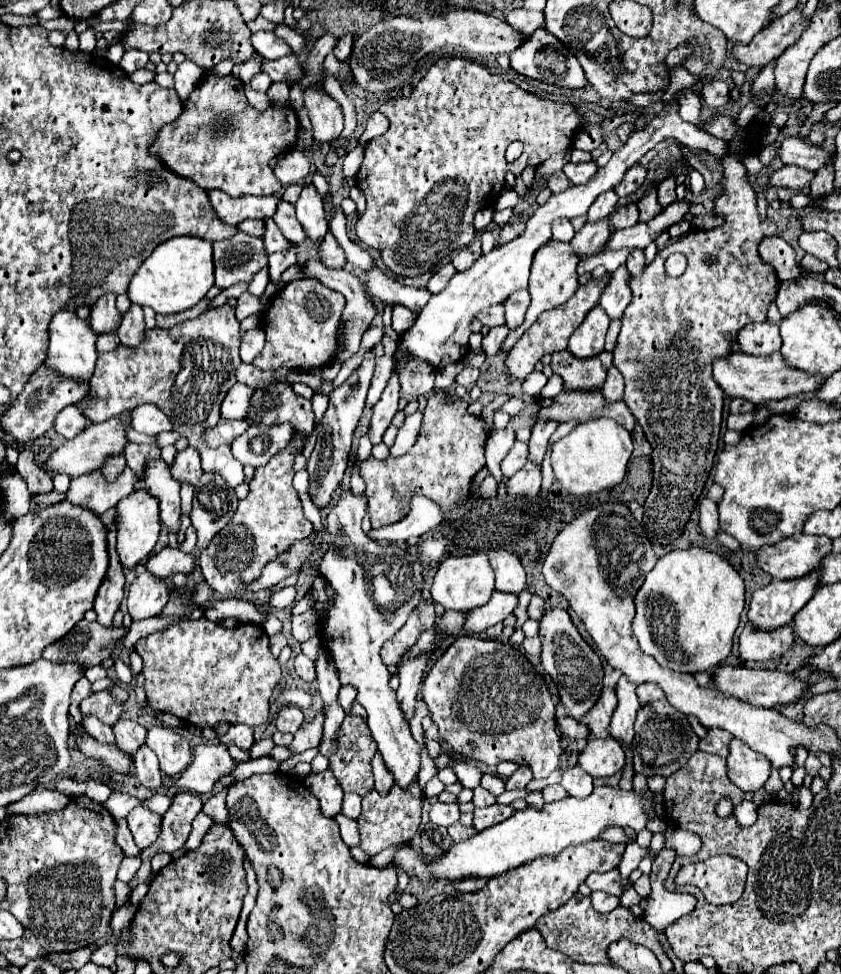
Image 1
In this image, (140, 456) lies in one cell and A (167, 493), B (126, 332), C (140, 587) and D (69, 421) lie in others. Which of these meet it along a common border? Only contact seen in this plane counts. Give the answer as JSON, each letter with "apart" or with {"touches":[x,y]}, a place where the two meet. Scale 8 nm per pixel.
{"A":{"touches":[147,462]},"B":"apart","C":"apart","D":"apart"}

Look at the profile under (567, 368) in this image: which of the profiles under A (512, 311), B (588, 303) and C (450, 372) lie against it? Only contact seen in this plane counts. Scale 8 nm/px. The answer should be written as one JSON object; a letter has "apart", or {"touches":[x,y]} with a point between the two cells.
{"A":"apart","B":{"touches":[558,351]},"C":"apart"}

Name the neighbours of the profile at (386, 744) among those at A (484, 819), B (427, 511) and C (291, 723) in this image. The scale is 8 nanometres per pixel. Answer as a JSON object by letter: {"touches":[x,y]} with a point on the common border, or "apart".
{"A":"apart","B":{"touches":[370,537]},"C":"apart"}

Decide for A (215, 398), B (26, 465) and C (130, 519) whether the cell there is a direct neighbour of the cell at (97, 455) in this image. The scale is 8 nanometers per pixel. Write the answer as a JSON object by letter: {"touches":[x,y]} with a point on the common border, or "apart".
{"A":{"touches":[105,421]},"B":{"touches":[48,471]},"C":"apart"}

